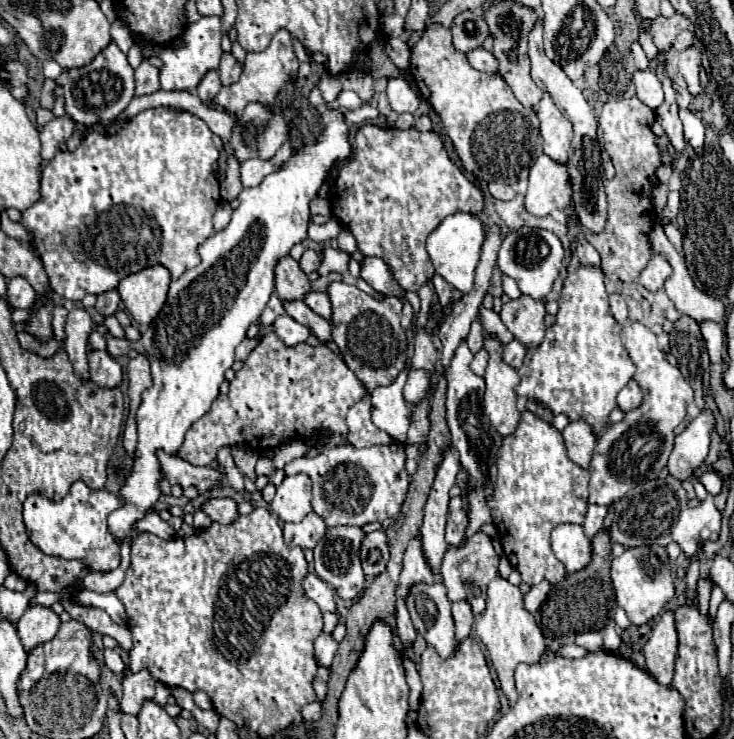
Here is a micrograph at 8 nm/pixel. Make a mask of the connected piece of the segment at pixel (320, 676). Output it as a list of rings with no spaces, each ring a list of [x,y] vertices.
[[[320,666],[318,674],[314,678],[314,690],[316,690],[318,700],[322,700],[326,696],[326,682],[328,682],[328,670],[324,666]]]

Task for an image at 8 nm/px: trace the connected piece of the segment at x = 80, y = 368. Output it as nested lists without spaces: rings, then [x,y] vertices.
[[[74,308],[66,316],[66,340],[64,340],[64,350],[68,352],[68,358],[74,366],[74,372],[78,378],[86,380],[88,378],[88,360],[86,360],[86,340],[92,332],[92,320],[90,314],[82,308]]]

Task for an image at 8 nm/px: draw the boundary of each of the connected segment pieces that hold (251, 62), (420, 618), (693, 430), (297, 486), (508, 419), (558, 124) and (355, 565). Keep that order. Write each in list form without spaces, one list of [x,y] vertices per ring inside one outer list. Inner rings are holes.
[[[278,30],[270,42],[270,46],[264,52],[248,52],[244,60],[244,72],[242,78],[236,84],[222,86],[218,96],[214,98],[214,104],[228,110],[234,116],[240,116],[244,108],[250,102],[260,102],[262,106],[270,106],[286,82],[294,82],[298,78],[298,58],[292,50],[292,38],[286,30]]]
[[[442,582],[414,584],[406,596],[406,606],[416,632],[434,646],[442,658],[454,654],[454,620]]]
[[[702,410],[690,426],[676,436],[674,450],[668,458],[668,470],[674,478],[686,480],[696,466],[700,466],[708,454],[710,446],[710,428],[714,418],[710,410]]]
[[[306,474],[286,476],[284,482],[276,488],[270,512],[274,512],[284,522],[300,522],[312,510],[310,500],[312,500],[310,478],[306,478]]]
[[[488,334],[484,338],[484,348],[490,354],[488,368],[484,374],[486,380],[484,410],[492,426],[502,436],[510,436],[520,420],[520,412],[516,408],[516,394],[514,394],[514,388],[520,384],[520,376],[512,366],[508,366],[502,360],[504,344],[494,334]]]
[[[544,94],[538,106],[534,106],[540,118],[540,134],[544,138],[544,154],[554,162],[564,164],[568,158],[570,142],[572,142],[572,126],[562,116],[562,112],[554,106],[550,94]]]
[[[338,526],[338,528],[328,528],[326,536],[316,544],[314,548],[314,564],[316,564],[316,574],[328,582],[330,586],[336,588],[338,596],[344,600],[356,598],[364,590],[364,572],[360,568],[360,542],[364,538],[364,532],[354,526]]]

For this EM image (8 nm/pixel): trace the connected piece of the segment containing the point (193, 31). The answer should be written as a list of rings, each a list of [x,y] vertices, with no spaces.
[[[202,16],[198,22],[188,24],[188,28],[184,32],[182,48],[160,52],[160,58],[164,62],[164,66],[160,70],[162,90],[190,90],[190,88],[196,88],[198,82],[202,80],[202,76],[208,70],[216,70],[218,64],[220,64],[220,56],[222,56],[220,38],[222,38],[222,30],[220,30],[220,18],[218,16]]]

